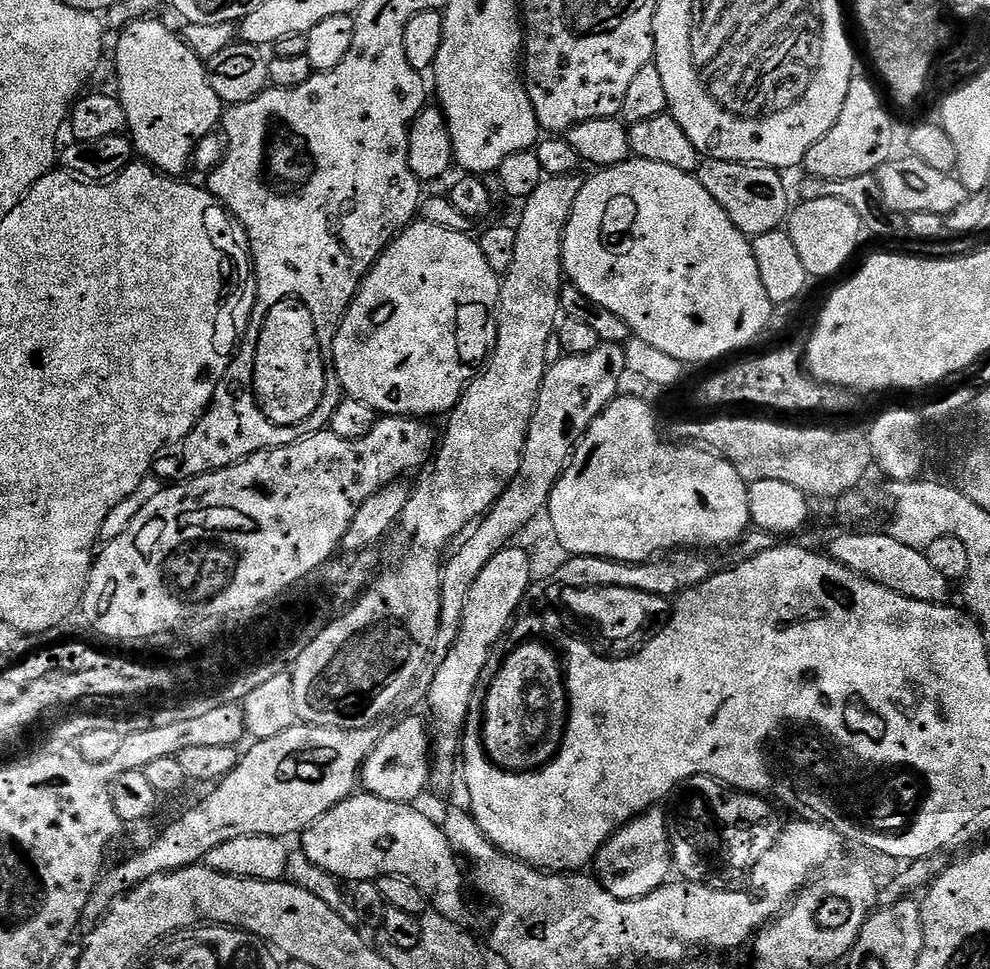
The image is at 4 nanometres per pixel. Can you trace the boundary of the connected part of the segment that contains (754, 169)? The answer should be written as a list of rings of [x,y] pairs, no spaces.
[[[704,158],[694,175],[702,182],[702,186],[706,186],[706,190],[710,190],[714,202],[726,210],[730,222],[734,222],[743,236],[751,238],[775,232],[790,215],[788,188],[777,169],[762,168],[759,164],[735,164]]]

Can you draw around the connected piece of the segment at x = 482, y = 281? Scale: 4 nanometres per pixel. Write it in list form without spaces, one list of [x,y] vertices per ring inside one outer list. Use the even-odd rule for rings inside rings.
[[[427,222],[409,224],[385,248],[375,266],[364,277],[364,281],[360,283],[360,289],[356,292],[356,297],[352,299],[352,304],[348,307],[348,313],[336,328],[336,337],[330,355],[334,358],[334,371],[340,379],[341,389],[351,399],[366,402],[366,406],[370,406],[377,414],[384,416],[429,418],[428,416],[442,415],[443,417],[451,413],[460,401],[460,395],[472,383],[477,373],[485,367],[492,349],[496,347],[496,307],[500,305],[500,281],[501,277],[497,276],[494,270],[490,270],[479,243],[469,233],[446,230],[442,226],[434,226]]]

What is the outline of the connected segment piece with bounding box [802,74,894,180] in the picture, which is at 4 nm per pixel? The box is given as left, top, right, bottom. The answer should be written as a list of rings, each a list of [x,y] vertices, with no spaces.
[[[857,74],[852,77],[850,90],[846,90],[846,102],[842,114],[838,114],[838,122],[810,146],[802,168],[808,171],[809,177],[817,180],[845,180],[873,175],[893,156],[892,116],[884,109],[879,90],[863,74]]]

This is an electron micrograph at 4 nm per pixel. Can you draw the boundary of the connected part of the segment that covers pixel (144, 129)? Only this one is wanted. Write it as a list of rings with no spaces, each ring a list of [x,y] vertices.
[[[156,19],[136,20],[119,33],[115,91],[126,110],[126,132],[135,155],[157,172],[180,178],[190,168],[198,142],[221,123],[222,101],[210,86],[205,61],[194,54],[183,35],[175,36]]]

